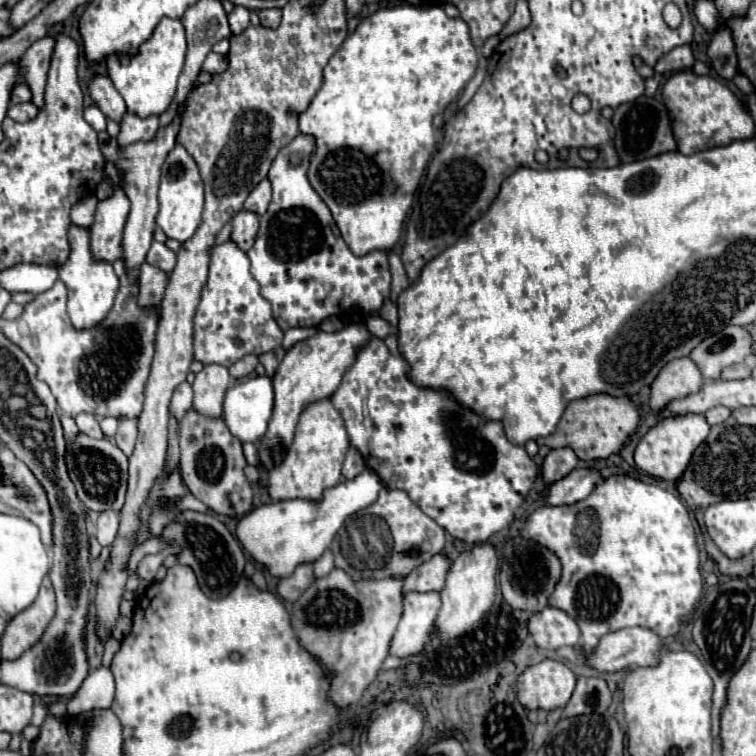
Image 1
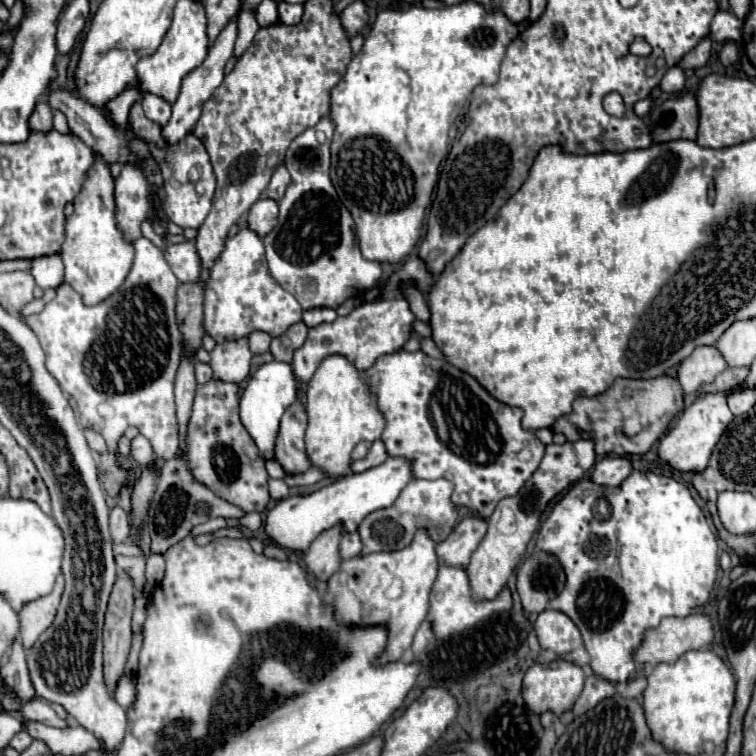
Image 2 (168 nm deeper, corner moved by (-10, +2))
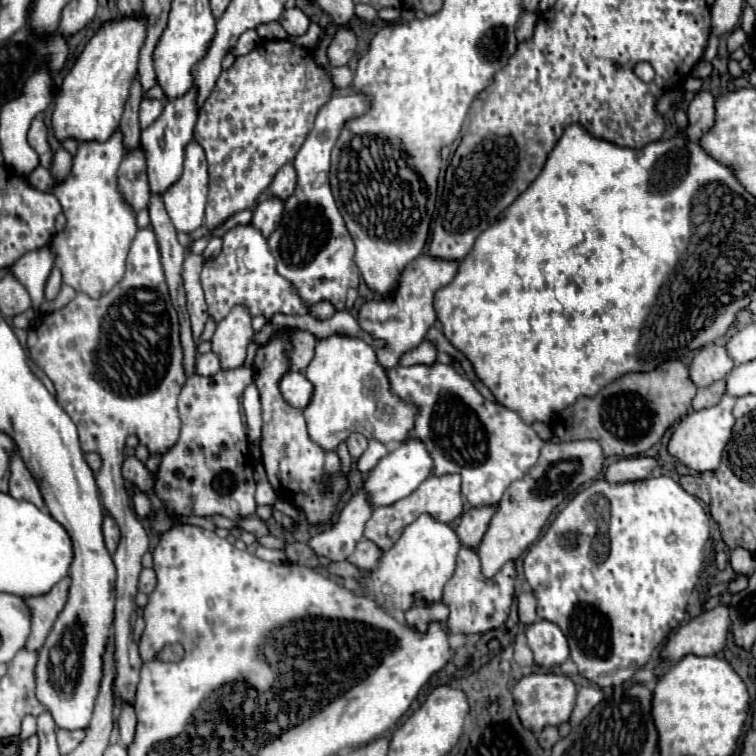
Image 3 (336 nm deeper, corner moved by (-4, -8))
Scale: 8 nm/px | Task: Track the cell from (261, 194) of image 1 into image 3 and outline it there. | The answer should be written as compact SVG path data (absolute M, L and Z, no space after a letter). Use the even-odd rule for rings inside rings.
M286 164L274 176L274 180L270 184L270 194L276 196L276 198L280 198L280 200L286 200L294 192L294 186L296 186L294 168L292 168L292 164Z

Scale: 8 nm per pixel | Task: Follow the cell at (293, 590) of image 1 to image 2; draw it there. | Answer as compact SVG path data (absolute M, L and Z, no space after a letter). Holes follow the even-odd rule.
M336 524L328 530L324 530L306 550L304 554L304 564L310 568L310 572L320 578L320 580L328 580L336 568L340 568L342 560L340 560L340 540L344 536L344 526Z

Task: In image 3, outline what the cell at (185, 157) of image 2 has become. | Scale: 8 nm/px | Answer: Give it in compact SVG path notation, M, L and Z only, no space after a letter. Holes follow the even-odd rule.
M190 140L184 152L184 170L182 176L166 190L164 194L164 206L166 212L176 228L176 232L192 232L198 226L204 224L204 208L206 208L206 200L208 200L208 164L206 164L206 156L204 150L198 142Z

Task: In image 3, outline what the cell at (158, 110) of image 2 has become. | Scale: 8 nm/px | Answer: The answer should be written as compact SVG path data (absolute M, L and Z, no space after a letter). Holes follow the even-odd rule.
M144 98L142 104L140 104L140 126L146 128L150 126L164 110L164 104L160 100L154 100L154 98Z

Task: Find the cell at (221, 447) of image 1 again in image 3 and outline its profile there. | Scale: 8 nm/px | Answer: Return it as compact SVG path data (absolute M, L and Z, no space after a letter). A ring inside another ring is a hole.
M240 366L238 370L220 370L214 376L190 376L180 392L178 412L182 420L180 438L174 448L170 448L158 466L154 492L156 496L166 502L172 510L178 510L182 516L214 516L220 514L224 518L242 518L242 516L256 516L256 500L254 500L254 476L252 476L252 458L250 446L246 440L246 428L240 416L240 396L246 384L254 382L252 368Z

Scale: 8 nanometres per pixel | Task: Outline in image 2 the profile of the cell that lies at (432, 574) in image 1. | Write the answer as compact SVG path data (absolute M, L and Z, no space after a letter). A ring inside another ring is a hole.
M466 516L462 518L454 530L450 532L450 536L440 542L438 546L438 558L440 564L448 564L448 566L468 566L472 552L476 550L476 546L482 542L484 534L486 534L486 520L480 516Z

